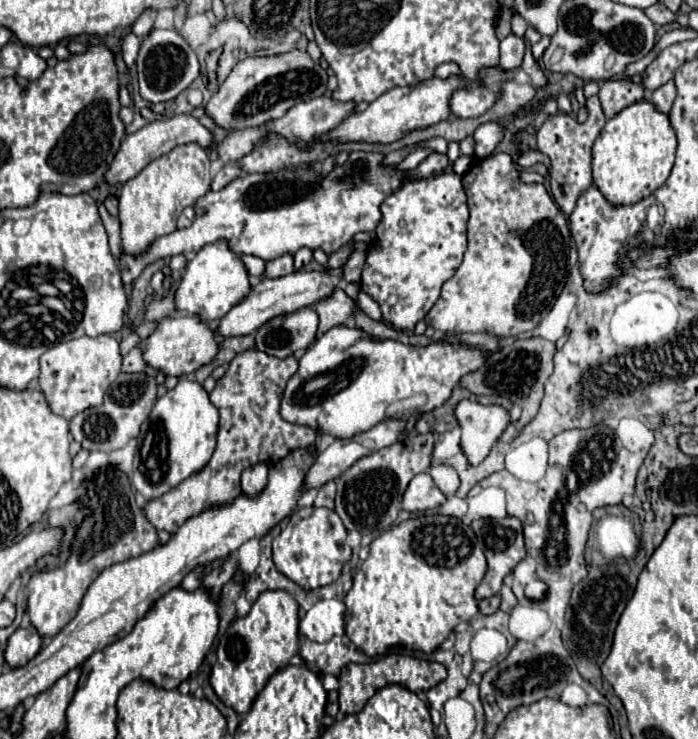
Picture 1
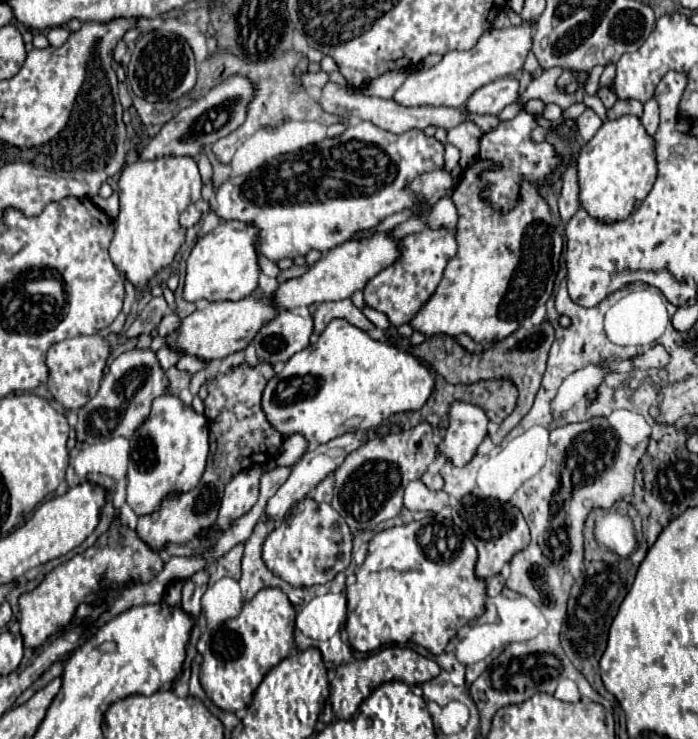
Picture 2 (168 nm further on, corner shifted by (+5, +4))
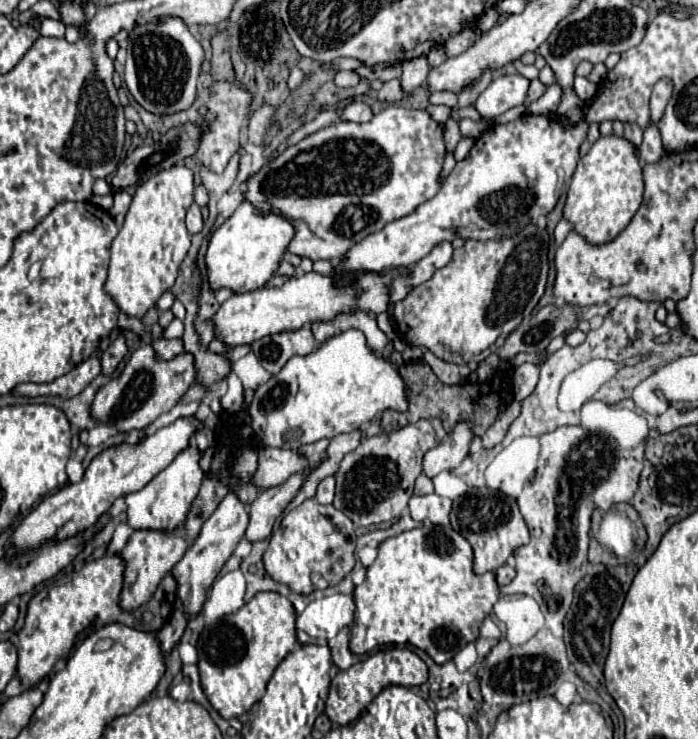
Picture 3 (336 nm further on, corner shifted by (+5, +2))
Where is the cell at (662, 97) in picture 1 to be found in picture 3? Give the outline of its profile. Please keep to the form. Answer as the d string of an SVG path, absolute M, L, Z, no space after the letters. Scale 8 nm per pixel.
M648 126L644 130L644 142L640 146L640 158L646 164L654 164L658 160L662 160L662 156L666 154L662 140L660 140L660 132L656 130L656 126Z

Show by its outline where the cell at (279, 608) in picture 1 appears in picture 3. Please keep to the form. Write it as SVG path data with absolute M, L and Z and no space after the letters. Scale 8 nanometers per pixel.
M260 592L250 602L246 602L238 612L222 616L216 620L198 640L198 670L200 670L200 682L206 698L210 704L218 710L222 718L238 718L242 712L248 712L266 690L266 684L276 670L276 666L286 658L288 652L292 652L296 644L296 628L294 628L296 612L288 598L276 594L276 592Z

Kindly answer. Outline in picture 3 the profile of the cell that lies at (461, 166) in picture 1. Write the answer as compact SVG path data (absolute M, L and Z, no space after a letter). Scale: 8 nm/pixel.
M448 118L448 120L446 120L446 124L444 124L444 142L446 142L448 152L454 152L454 148L456 148L456 144L458 144L458 140L462 138L458 124L460 124L460 122L458 122L456 118Z

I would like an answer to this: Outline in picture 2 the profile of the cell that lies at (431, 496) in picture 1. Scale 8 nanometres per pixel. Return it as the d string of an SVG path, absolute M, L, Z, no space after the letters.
M412 480L404 490L404 506L412 512L416 512L416 510L440 512L446 506L446 502L448 502L446 492L428 490L422 480Z

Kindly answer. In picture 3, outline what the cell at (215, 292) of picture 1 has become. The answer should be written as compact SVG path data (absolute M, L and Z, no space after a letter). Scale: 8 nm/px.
M242 202L210 238L206 252L210 286L214 290L230 288L238 294L264 288L272 274L276 274L280 260L288 250L290 240L294 238L294 232L294 226L286 218L270 212L260 212L250 202Z

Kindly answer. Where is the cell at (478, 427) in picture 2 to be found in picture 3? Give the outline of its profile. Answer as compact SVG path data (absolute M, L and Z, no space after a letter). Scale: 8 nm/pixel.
M460 422L456 424L454 432L448 436L446 442L430 448L424 456L424 474L428 478L434 478L438 472L444 470L454 470L466 456L468 456L468 446L472 442L472 426L470 422Z

